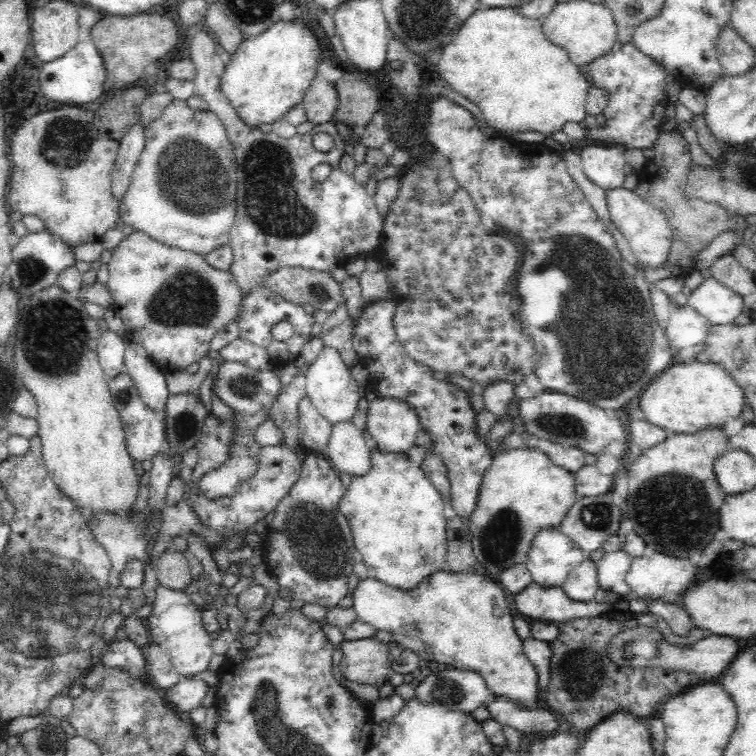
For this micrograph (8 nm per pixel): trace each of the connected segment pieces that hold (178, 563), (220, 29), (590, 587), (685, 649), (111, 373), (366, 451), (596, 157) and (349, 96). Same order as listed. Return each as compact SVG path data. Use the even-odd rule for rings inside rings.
M166 550L155 562L155 573L161 586L185 590L191 584L190 568L184 552Z
M218 1L208 4L203 24L205 25L205 29L217 40L216 43L221 44L222 48L230 55L246 38L246 36L232 24L232 21L228 19L226 13L224 13L224 9L222 9L222 5Z
M586 557L576 568L570 571L562 588L568 598L576 602L594 599L594 594L599 589L596 563Z
M710 634L690 646L673 645L663 637L658 640L657 650L660 656L654 660L658 668L688 671L710 682L730 668L734 656L740 652L740 644L734 638L717 634Z
M110 330L101 335L97 347L97 356L108 384L110 384L110 380L126 370L124 361L125 344L126 340L123 336L119 336Z
M351 420L332 424L327 457L338 473L364 476L370 472L370 448L364 441L363 431Z
M591 144L580 152L586 176L604 190L620 188L624 184L625 156L622 148L611 145L604 147Z
M344 74L333 83L339 100L334 120L352 130L364 130L371 124L374 112L380 108L378 96L366 82L362 84L358 74Z

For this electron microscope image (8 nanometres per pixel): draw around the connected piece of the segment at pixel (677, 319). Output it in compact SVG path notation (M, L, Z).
M682 305L672 310L665 334L669 345L676 352L685 347L695 347L704 343L711 326L694 308Z

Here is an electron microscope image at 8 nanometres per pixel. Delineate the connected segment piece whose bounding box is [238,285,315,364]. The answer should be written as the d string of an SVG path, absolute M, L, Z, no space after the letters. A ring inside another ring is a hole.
M262 285L250 291L244 300L241 300L241 308L238 317L239 338L254 344L270 355L270 358L280 358L282 362L294 363L301 355L304 344L312 337L312 326L315 323L312 315L304 312L304 305L293 304L286 297L276 295L272 289ZM282 321L288 321L294 327L294 334L288 340L274 340L272 327Z

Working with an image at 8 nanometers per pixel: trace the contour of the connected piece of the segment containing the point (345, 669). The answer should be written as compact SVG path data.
M377 637L344 640L339 645L336 666L342 677L380 688L395 673L390 664L389 646Z

